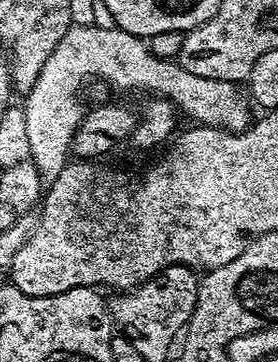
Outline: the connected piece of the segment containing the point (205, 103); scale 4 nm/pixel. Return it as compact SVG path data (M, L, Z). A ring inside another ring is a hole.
M87 25L71 27L63 34L63 42L55 46L55 54L47 58L47 66L39 70L39 78L33 89L24 97L29 159L39 170L42 181L59 178L71 160L73 139L81 124L81 87L85 79L106 80L117 88L142 88L172 102L190 116L190 121L201 126L224 128L226 132L244 132L250 127L251 115L245 104L237 100L238 85L231 80L199 78L199 74L187 74L176 62L160 60L149 52L149 45L142 37L132 36L122 28L99 29Z

